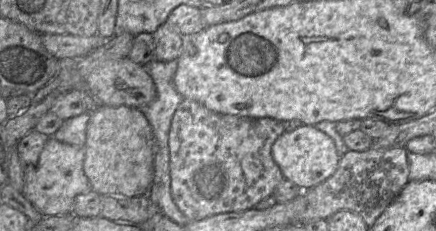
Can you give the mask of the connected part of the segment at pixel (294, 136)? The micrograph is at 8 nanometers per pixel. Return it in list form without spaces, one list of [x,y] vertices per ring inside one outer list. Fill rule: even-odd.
[[[301,125],[291,132],[284,132],[273,143],[271,153],[284,178],[302,191],[309,190],[332,176],[340,160],[332,138],[313,125]]]

